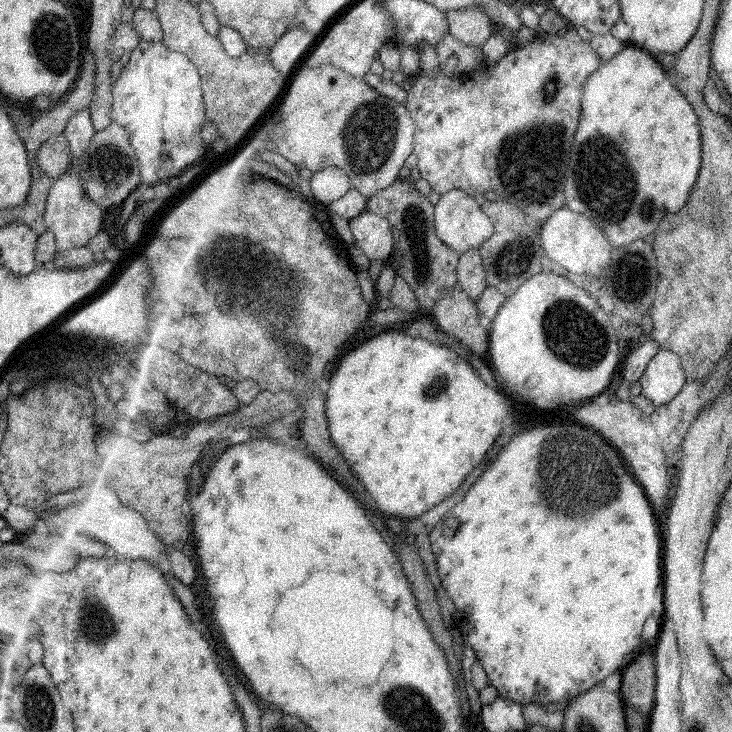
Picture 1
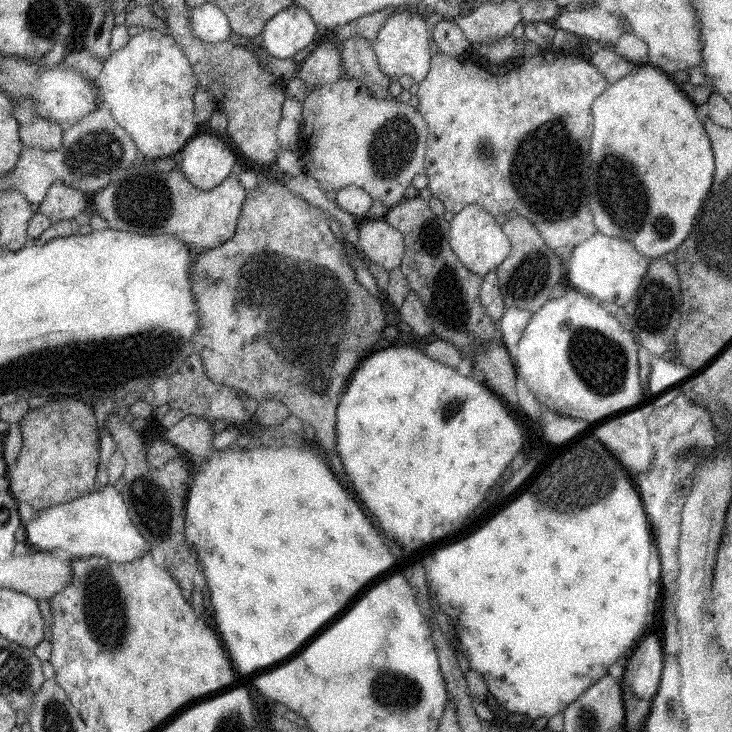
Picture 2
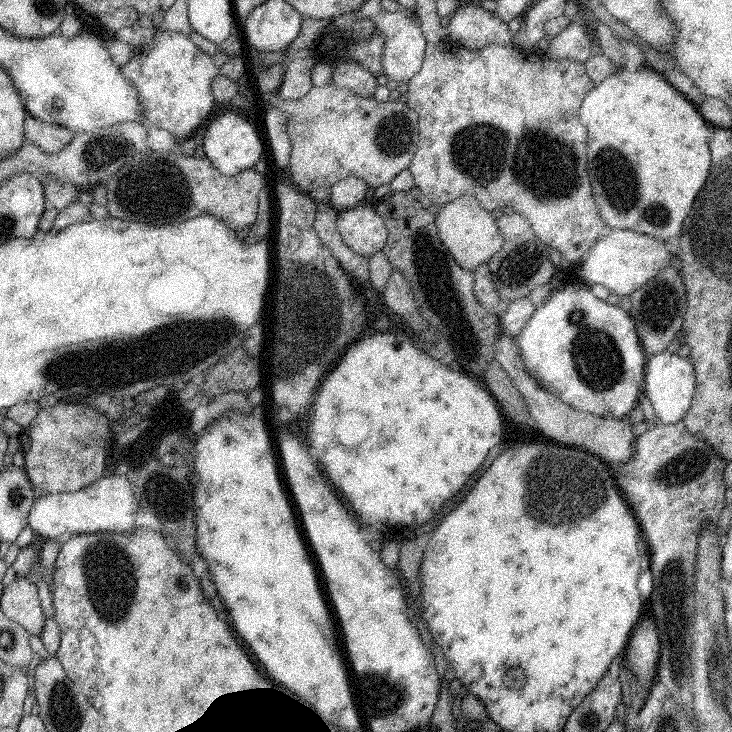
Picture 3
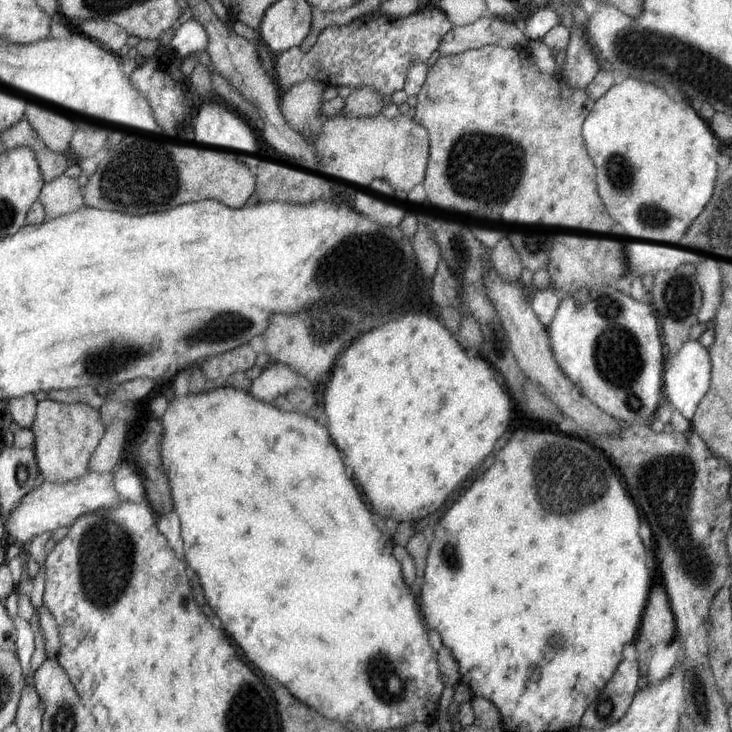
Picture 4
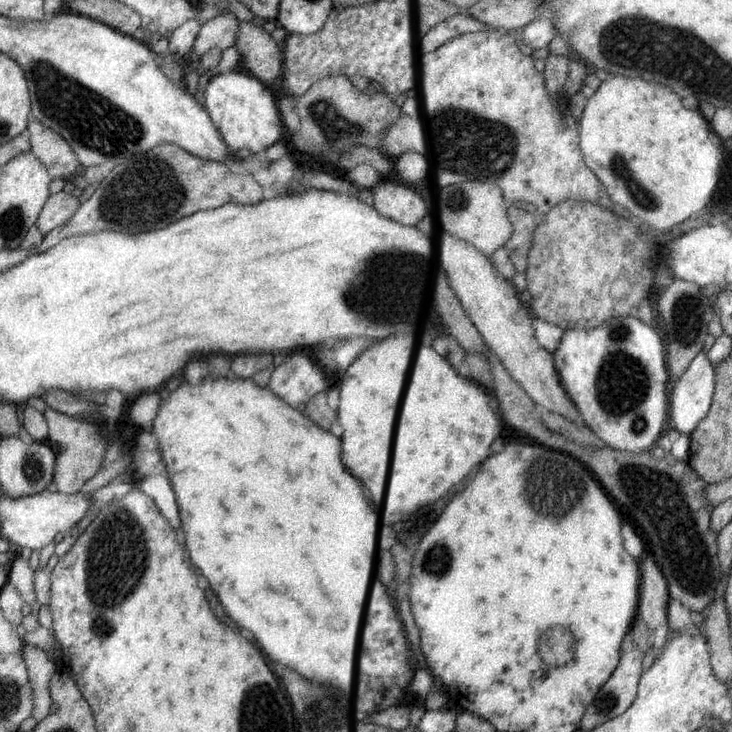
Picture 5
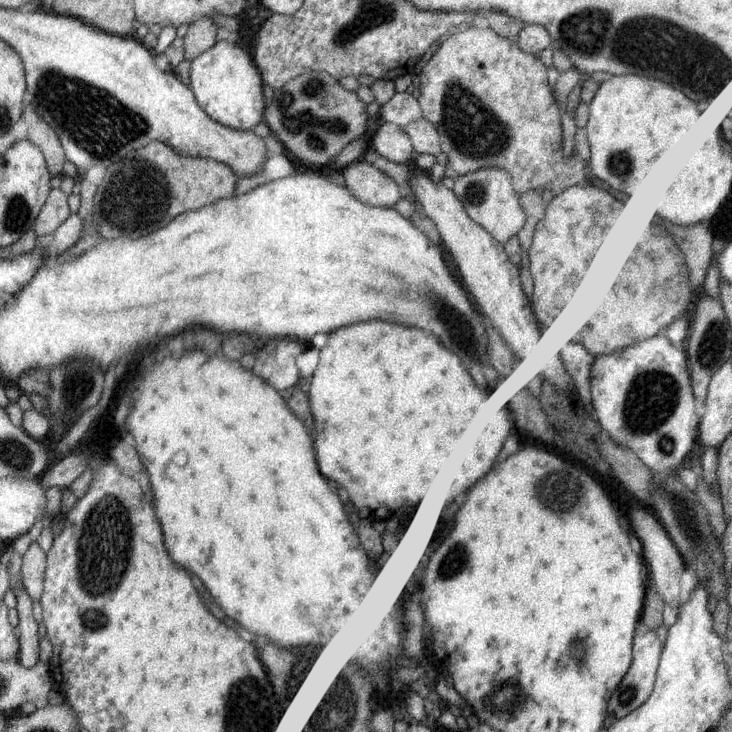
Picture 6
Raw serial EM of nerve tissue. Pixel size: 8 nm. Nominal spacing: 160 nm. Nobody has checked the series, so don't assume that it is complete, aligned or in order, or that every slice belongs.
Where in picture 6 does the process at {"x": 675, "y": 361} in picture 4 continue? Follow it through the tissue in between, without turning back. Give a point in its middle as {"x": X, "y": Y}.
{"x": 723, "y": 406}

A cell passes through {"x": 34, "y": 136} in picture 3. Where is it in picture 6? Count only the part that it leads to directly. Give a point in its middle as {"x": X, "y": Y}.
{"x": 39, "y": 132}

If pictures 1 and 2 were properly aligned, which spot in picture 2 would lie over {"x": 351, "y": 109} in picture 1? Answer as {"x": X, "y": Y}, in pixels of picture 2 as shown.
{"x": 363, "y": 127}

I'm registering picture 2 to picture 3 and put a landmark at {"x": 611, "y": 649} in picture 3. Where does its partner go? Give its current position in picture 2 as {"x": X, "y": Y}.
{"x": 616, "y": 641}

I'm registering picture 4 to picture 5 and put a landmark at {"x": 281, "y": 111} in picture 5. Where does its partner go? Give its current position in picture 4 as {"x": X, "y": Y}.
{"x": 268, "y": 122}

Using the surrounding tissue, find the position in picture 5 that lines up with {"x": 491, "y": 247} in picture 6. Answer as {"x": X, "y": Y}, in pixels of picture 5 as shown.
{"x": 484, "y": 251}

